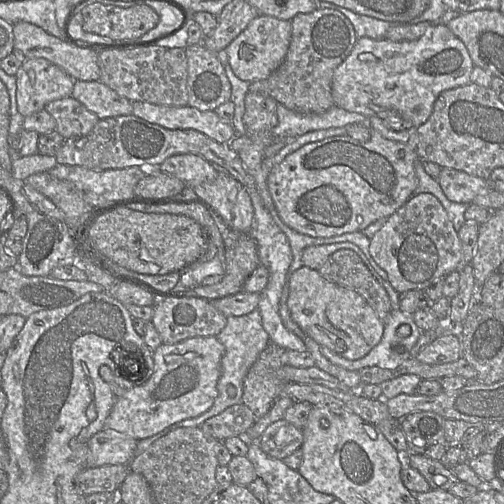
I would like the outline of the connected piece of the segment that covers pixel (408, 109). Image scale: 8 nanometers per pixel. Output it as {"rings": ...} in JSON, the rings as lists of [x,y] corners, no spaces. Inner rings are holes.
{"rings":[[[437,22],[429,26],[420,38],[412,41],[358,38],[351,53],[334,70],[331,93],[334,105],[339,108],[366,117],[397,111],[412,127],[417,128],[427,121],[437,97],[443,91],[471,82],[473,68],[474,63],[464,43],[451,32],[447,24]]]}

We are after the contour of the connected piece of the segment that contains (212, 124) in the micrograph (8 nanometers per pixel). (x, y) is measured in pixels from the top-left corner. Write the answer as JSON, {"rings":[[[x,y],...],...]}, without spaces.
{"rings":[[[132,101],[132,115],[166,129],[191,129],[221,144],[229,144],[237,135],[233,125],[223,121],[212,110],[199,110],[189,105],[166,106]]]}

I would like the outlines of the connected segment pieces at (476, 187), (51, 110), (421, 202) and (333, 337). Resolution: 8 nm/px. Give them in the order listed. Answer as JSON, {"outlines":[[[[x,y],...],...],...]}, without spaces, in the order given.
{"outlines":[[[[446,167],[441,169],[437,180],[445,196],[457,203],[470,204],[477,195],[493,188],[489,180]]],[[[73,97],[49,102],[46,111],[56,122],[55,130],[64,138],[79,138],[91,132],[99,118]]],[[[431,193],[411,196],[383,227],[370,238],[369,253],[375,263],[387,273],[387,281],[399,293],[422,290],[439,278],[459,270],[462,247],[458,232],[448,213]]],[[[304,265],[290,276],[287,307],[292,320],[306,335],[348,360],[366,356],[383,336],[384,323],[360,294],[328,281],[318,270]]]]}

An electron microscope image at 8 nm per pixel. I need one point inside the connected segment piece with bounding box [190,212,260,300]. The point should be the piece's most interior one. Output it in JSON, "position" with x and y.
{"position":[241,253]}

